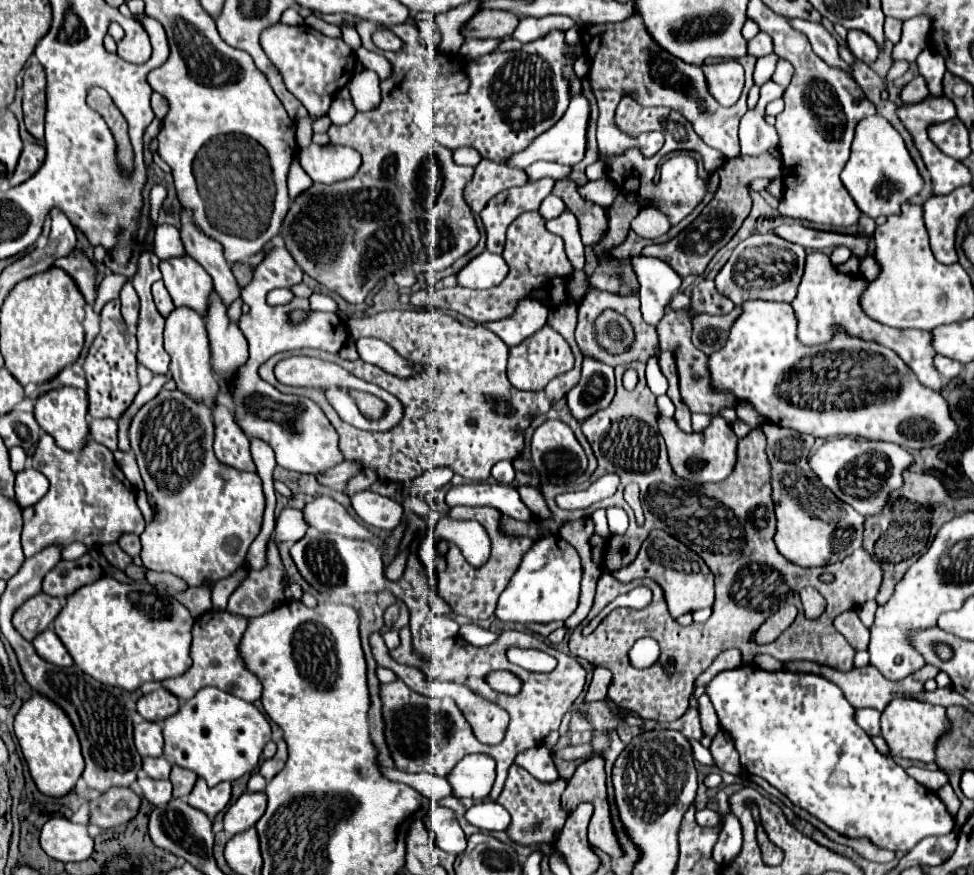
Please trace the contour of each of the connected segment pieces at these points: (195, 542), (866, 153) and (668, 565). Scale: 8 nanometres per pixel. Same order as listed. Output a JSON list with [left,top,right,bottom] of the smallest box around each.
[[128,390,264,586],[840,114,922,218],[616,530,714,618]]

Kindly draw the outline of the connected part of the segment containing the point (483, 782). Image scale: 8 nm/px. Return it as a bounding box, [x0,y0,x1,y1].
[448,756,494,802]

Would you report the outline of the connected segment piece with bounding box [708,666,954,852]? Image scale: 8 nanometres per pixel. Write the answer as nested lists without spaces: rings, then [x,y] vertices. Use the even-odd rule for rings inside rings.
[[[740,666],[736,670],[720,672],[708,684],[708,696],[710,696],[710,700],[712,700],[714,708],[716,708],[716,714],[718,714],[718,720],[720,720],[720,728],[726,734],[730,734],[732,742],[736,744],[736,750],[740,754],[742,768],[748,774],[754,774],[754,776],[760,776],[760,778],[768,780],[774,788],[778,788],[784,796],[788,796],[792,804],[804,808],[806,812],[810,812],[812,816],[816,816],[818,820],[822,820],[826,826],[830,826],[832,830],[836,830],[838,834],[848,836],[848,838],[868,838],[878,848],[886,848],[886,850],[892,850],[892,852],[908,852],[922,838],[928,838],[928,836],[944,836],[944,834],[952,832],[954,818],[948,814],[948,810],[944,808],[942,800],[932,790],[924,788],[922,784],[916,784],[916,780],[912,776],[908,776],[904,772],[904,768],[900,768],[892,758],[888,758],[888,756],[884,756],[884,754],[880,754],[876,750],[876,746],[872,744],[870,736],[856,724],[856,720],[854,720],[854,708],[844,698],[842,690],[836,684],[824,680],[822,676],[816,676],[816,674],[794,674],[794,672],[788,672],[788,670],[782,670],[782,672],[764,672],[764,670],[756,668],[756,666]]]

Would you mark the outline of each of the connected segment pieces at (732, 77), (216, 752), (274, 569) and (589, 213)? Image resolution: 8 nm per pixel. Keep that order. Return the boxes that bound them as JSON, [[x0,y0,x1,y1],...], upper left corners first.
[[704,60,744,106],[162,688,272,788],[228,540,286,618],[552,178,608,244]]

